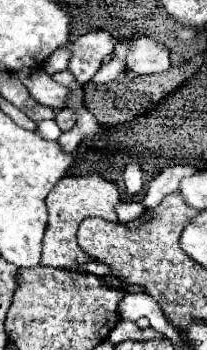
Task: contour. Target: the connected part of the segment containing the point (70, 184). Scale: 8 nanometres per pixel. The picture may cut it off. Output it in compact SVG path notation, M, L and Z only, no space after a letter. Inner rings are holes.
M99 174L91 176L69 176L63 182L57 184L57 188L51 190L47 196L47 210L49 210L49 222L43 238L43 256L41 264L43 266L59 266L59 268L69 268L75 264L85 264L91 262L89 256L81 252L77 246L77 228L85 216L99 216L111 222L117 222L115 216L115 204L121 200L121 192L115 184L103 180Z

